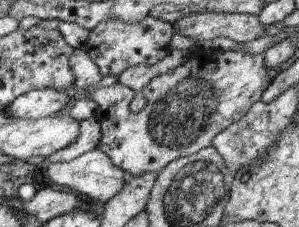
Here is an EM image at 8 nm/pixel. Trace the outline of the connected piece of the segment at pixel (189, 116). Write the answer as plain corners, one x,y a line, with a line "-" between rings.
195,48
188,54
186,61
172,70
167,70
146,83
141,89
144,106
132,113
130,102
134,91
127,86
115,84
106,87
83,88
79,91
90,95
96,102
93,116
99,123
100,139
98,149
107,155
111,162
131,176
145,171
158,173
166,164
182,156
192,155
211,145
212,138
231,123
238,121
248,108
261,99
263,89
278,75
280,68
265,68
263,53
250,54
244,51
204,50

